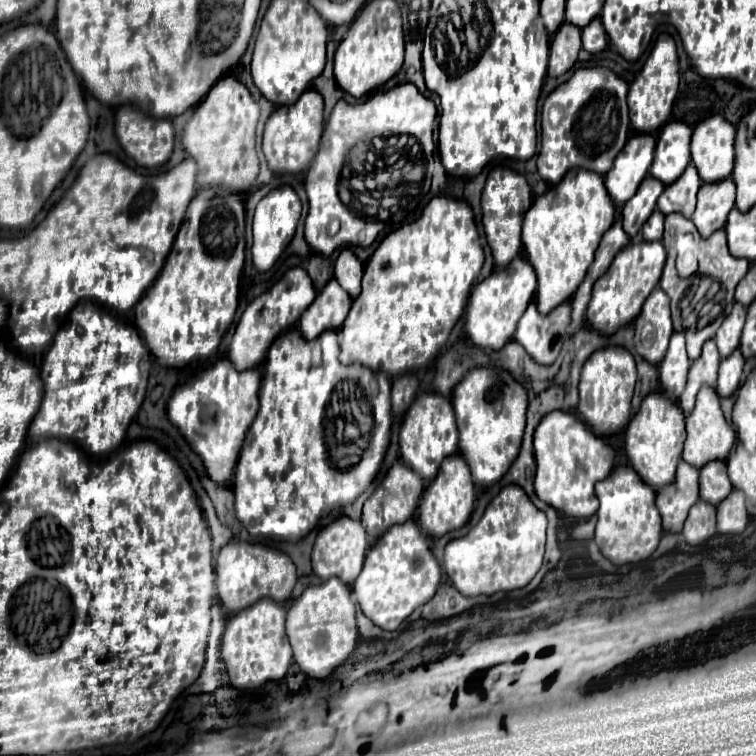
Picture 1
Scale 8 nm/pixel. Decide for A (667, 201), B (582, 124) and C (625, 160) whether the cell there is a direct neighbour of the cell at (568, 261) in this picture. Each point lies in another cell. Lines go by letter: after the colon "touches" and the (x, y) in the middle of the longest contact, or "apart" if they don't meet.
A: apart
B: touches (576, 167)
C: touches (609, 193)

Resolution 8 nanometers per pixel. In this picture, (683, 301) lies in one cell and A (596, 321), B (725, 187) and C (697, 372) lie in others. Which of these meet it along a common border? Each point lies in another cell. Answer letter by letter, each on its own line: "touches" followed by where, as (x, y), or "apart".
A: touches (660, 275)
B: touches (712, 233)
C: touches (701, 349)

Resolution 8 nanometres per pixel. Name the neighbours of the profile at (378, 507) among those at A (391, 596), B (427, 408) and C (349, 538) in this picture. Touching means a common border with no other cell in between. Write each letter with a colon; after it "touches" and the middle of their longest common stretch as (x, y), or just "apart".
A: touches (392, 526)
B: touches (413, 470)
C: touches (364, 528)

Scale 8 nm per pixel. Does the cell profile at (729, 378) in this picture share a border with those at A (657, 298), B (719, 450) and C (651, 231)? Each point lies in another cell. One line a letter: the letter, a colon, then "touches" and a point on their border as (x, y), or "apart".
A: apart
B: touches (717, 393)
C: apart

